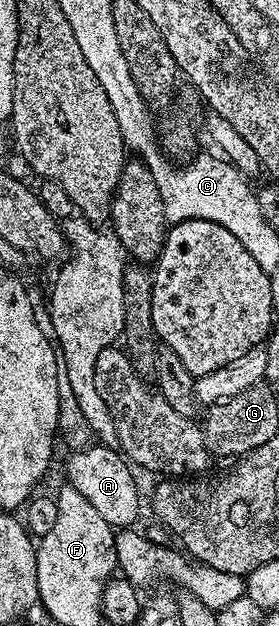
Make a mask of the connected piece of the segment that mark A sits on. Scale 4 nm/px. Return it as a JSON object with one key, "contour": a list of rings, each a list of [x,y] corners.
{"contour":[[[89,445],[70,452],[65,467],[66,482],[77,489],[112,528],[128,528],[134,524],[132,522],[139,513],[139,493],[131,473],[132,468],[116,448],[107,445],[95,446]]]}

